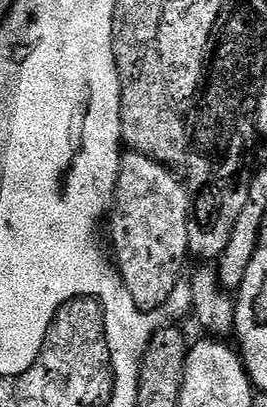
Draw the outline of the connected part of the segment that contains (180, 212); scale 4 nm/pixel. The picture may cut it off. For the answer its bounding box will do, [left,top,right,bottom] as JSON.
[107,153,191,311]

